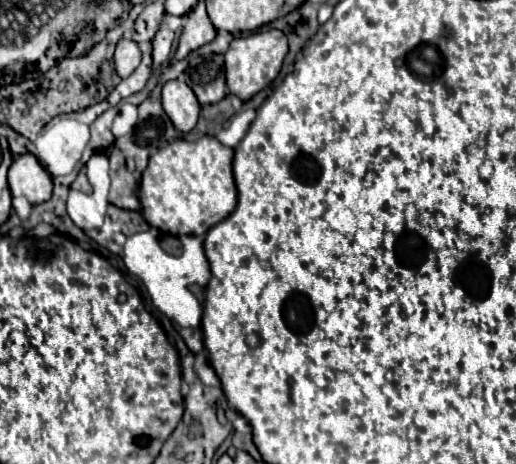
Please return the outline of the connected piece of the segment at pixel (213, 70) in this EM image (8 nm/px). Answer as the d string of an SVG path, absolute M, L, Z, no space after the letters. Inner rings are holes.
M196 50L188 54L186 58L188 68L178 76L178 80L186 82L194 90L202 106L220 102L228 94L222 58L224 56L218 56L212 52L202 54L202 50Z

